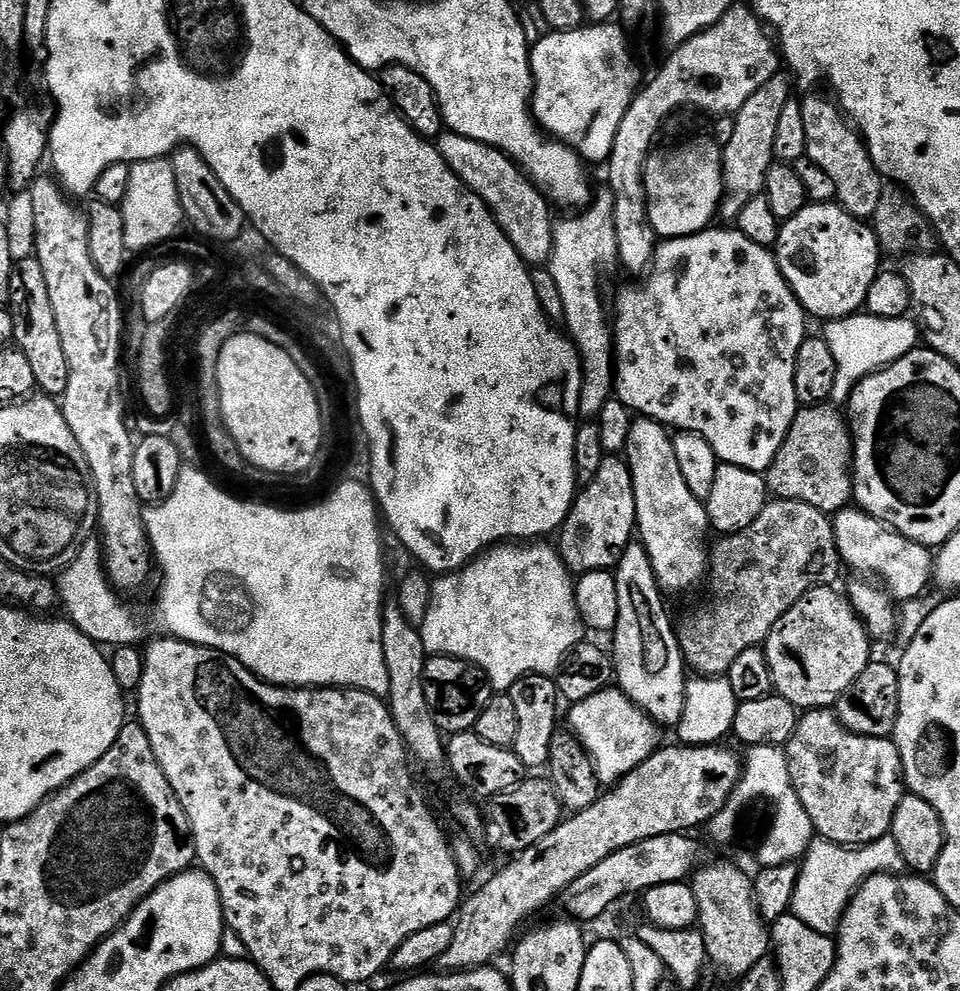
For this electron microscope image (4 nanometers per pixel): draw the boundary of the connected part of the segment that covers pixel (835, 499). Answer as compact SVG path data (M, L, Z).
M828 402L801 407L774 462L768 467L769 493L777 500L806 502L806 506L829 514L843 512L854 500L853 459L854 437L841 409Z

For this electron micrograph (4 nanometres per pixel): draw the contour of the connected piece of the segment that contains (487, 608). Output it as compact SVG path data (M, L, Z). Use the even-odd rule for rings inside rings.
M501 542L489 548L487 552L477 556L476 559L471 560L460 571L441 575L433 583L430 610L426 610L426 618L418 625L420 637L429 654L453 656L454 658L469 660L470 663L478 665L487 674L489 682L492 683L493 693L507 694L514 686L514 682L518 682L518 678L523 676L555 677L566 658L566 654L570 654L570 650L574 645L581 643L585 639L586 627L583 621L580 620L578 606L575 604L575 596L576 586L573 573L569 572L562 562L559 551L553 545L551 548L548 542Z

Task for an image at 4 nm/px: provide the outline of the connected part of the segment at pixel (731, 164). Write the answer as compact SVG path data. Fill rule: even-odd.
M778 74L766 82L750 98L746 98L746 106L742 106L734 113L734 135L729 145L722 148L724 157L724 193L720 199L718 216L721 221L734 222L738 214L742 214L746 202L750 198L761 195L766 182L766 174L774 163L774 134L778 130L778 122L782 119L782 109L786 102L793 99L793 85L788 85L789 77Z

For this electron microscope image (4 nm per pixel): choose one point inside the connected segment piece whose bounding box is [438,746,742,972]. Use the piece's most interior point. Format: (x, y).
(673, 790)

